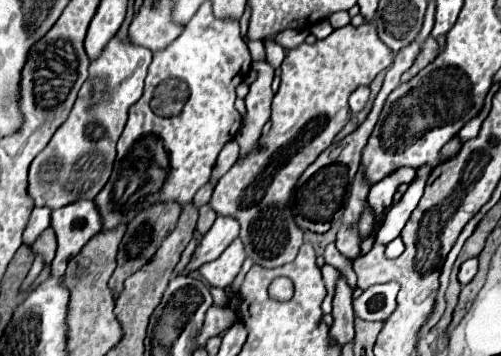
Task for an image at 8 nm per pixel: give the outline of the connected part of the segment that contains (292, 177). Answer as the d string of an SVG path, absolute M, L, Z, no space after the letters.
M363 23L359 27L345 25L341 29L335 29L327 39L321 39L313 45L301 43L299 47L287 51L283 63L281 63L281 87L273 97L271 105L271 131L259 141L255 151L251 151L243 161L235 163L217 183L213 197L209 205L219 215L233 215L241 223L241 241L245 243L245 253L253 259L253 263L261 267L281 267L297 257L299 247L303 245L303 231L293 223L293 215L289 213L287 201L293 189L293 183L297 183L301 171L317 155L333 143L335 135L343 129L343 125L351 117L351 109L347 105L347 99L351 91L359 85L369 85L375 75L383 69L387 69L393 63L395 53L389 51L389 47L377 37L377 27L373 23Z

